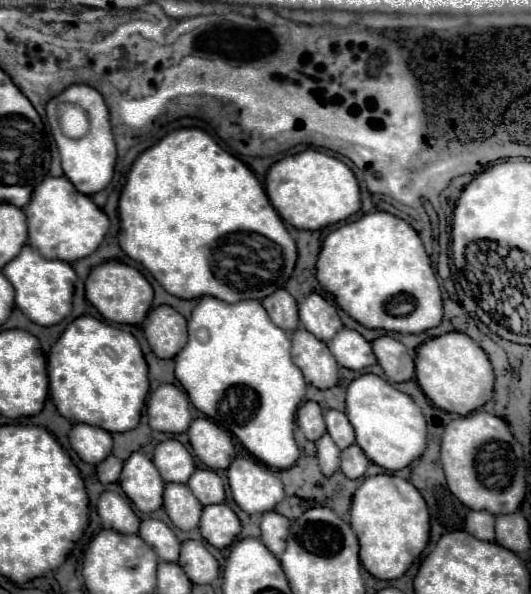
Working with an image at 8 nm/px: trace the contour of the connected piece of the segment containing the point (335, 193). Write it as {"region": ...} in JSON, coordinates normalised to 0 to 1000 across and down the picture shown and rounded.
{"region":[[[576,251],[535,264],[508,281],[497,308],[524,362],[561,386],[606,386],[652,372],[678,352],[678,315],[667,291],[640,268],[606,254]]]}

